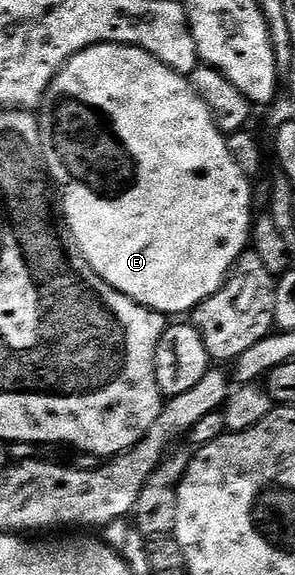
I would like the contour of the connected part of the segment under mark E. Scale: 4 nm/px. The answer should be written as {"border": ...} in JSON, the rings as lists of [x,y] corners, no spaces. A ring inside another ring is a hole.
{"border":[[[123,43],[92,45],[73,55],[56,73],[42,99],[38,124],[46,168],[50,171],[51,180],[60,188],[60,206],[66,225],[88,265],[92,265],[92,269],[96,269],[96,273],[100,273],[100,277],[104,277],[108,285],[127,295],[132,301],[167,317],[182,317],[185,316],[182,315],[185,311],[186,314],[193,312],[195,307],[212,297],[212,293],[220,290],[226,276],[233,271],[235,261],[250,243],[254,205],[252,183],[240,169],[240,165],[232,161],[232,153],[228,153],[226,144],[227,136],[218,130],[208,105],[194,92],[187,76],[177,75],[159,59],[139,47],[129,47]]]}

